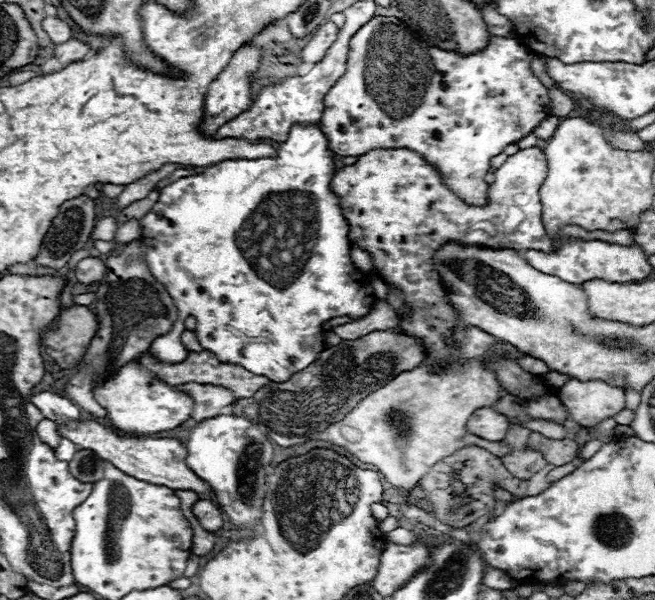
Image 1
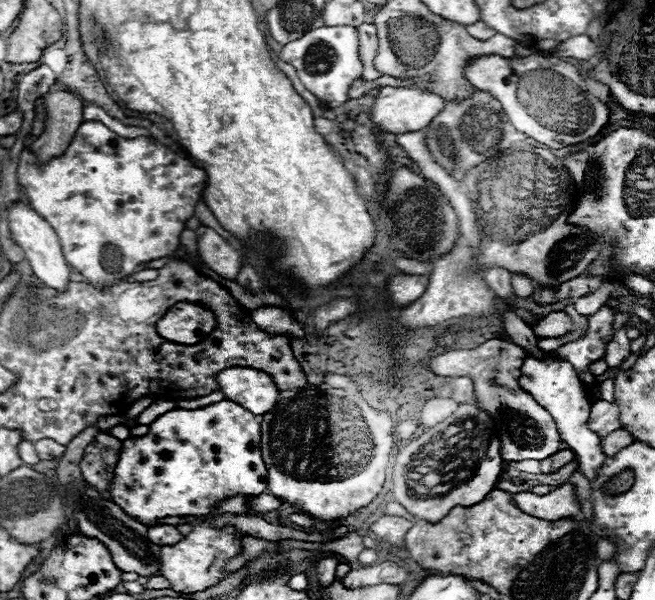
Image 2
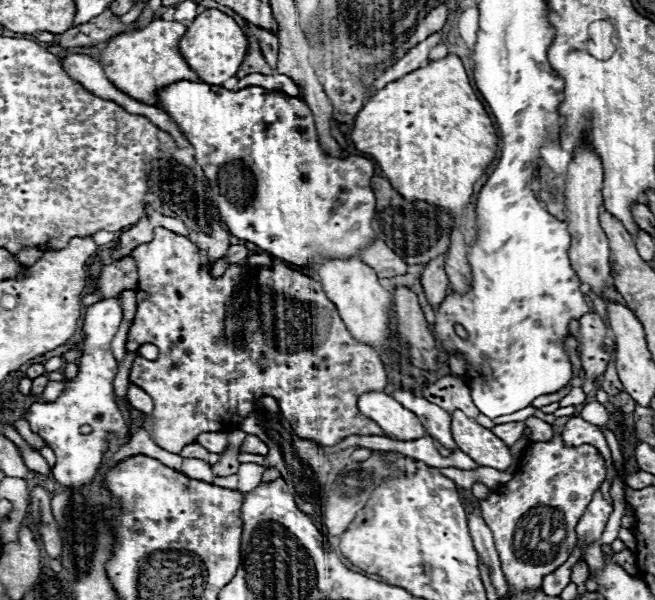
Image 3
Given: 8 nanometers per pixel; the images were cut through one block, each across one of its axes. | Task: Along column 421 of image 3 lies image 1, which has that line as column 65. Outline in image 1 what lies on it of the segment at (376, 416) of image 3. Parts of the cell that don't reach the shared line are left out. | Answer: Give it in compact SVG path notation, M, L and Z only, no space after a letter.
M68 420L66 424L58 424L58 434L74 442L78 448L96 452L98 456L102 456L104 460L112 462L116 468L138 480L146 480L158 486L168 486L172 490L194 490L204 496L210 494L210 486L186 466L186 446L174 438L124 436L118 434L112 426L94 420Z

